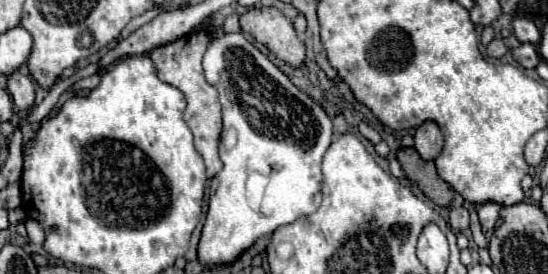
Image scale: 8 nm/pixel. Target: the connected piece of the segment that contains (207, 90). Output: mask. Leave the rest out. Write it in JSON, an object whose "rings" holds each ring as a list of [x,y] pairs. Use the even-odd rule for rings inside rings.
{"rings":[[[194,31],[174,43],[154,49],[150,53],[150,59],[154,61],[158,69],[158,77],[178,87],[186,95],[188,107],[184,111],[184,121],[194,135],[196,151],[200,153],[200,157],[206,163],[206,175],[208,179],[212,179],[222,169],[222,161],[218,157],[218,141],[220,141],[220,131],[222,131],[222,109],[218,101],[218,91],[204,79],[204,71],[202,71],[202,57],[208,49],[208,43],[210,43],[210,35],[206,31]]]}

